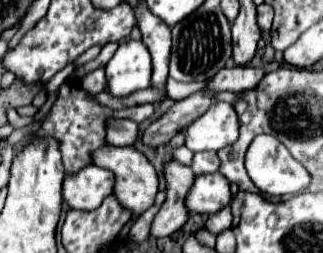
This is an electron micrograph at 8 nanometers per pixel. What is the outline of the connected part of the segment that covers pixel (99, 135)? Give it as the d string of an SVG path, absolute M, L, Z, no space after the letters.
M71 77L67 79L61 87L59 87L59 97L55 101L55 105L51 107L51 113L47 115L47 119L43 121L41 129L37 131L37 135L41 137L55 137L61 141L61 153L63 153L63 165L67 173L75 173L79 169L83 169L85 165L91 163L89 153L101 145L105 145L105 119L107 117L123 117L123 119L131 119L131 121L145 121L153 115L153 105L145 103L145 105L133 105L121 111L111 111L105 109L101 105L97 105L95 101L89 99L89 95L79 87L79 83Z

